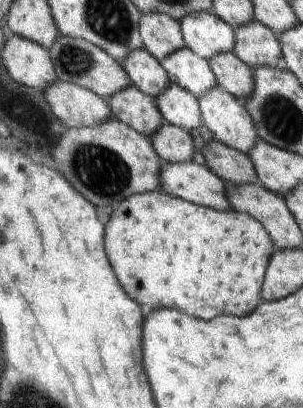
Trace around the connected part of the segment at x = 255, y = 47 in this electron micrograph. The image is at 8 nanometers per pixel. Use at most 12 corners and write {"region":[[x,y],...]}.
{"region":[[251,19],[233,53],[250,68],[285,68],[277,34]]}

